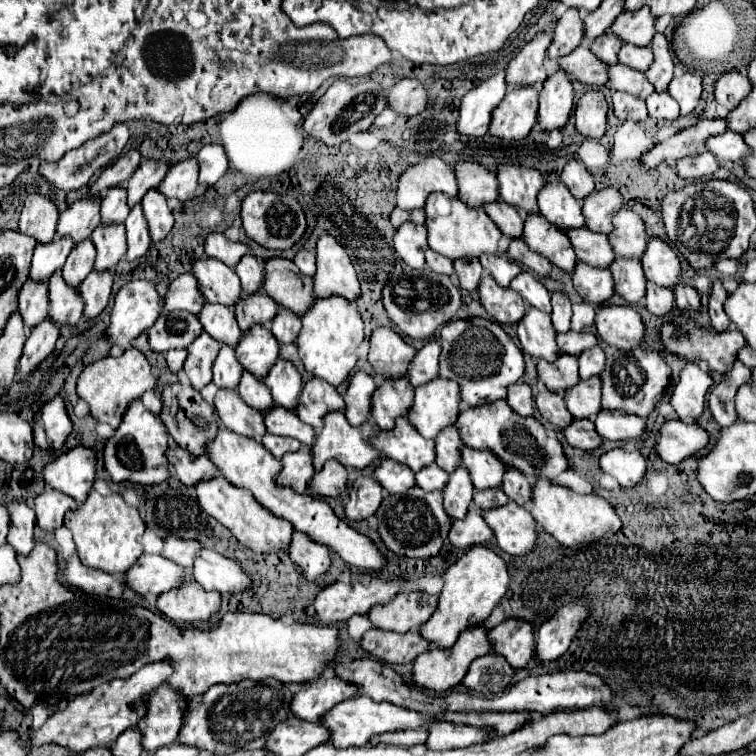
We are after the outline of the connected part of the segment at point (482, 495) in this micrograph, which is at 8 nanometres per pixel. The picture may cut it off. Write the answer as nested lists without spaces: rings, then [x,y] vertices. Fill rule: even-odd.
[[[477,490],[473,502],[479,510],[491,510],[491,508],[505,506],[509,502],[509,498],[501,490]]]

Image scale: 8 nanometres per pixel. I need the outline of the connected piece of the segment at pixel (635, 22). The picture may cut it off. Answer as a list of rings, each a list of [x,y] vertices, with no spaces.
[[[649,10],[623,12],[611,26],[611,32],[621,38],[625,44],[633,46],[649,46],[655,36],[655,18]]]

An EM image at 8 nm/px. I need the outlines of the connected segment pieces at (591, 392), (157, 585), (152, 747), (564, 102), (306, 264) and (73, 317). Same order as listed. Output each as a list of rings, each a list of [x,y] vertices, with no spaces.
[[[581,380],[579,386],[575,386],[575,390],[567,390],[565,402],[575,418],[597,416],[601,412],[601,380]]]
[[[143,554],[139,562],[131,570],[127,570],[125,580],[137,594],[163,594],[173,588],[179,588],[185,580],[191,578],[191,572],[187,572],[183,566],[163,558],[163,556],[151,556]]]
[[[161,684],[157,690],[147,694],[145,702],[147,714],[137,722],[137,730],[143,736],[141,746],[147,752],[155,752],[157,748],[175,742],[187,700],[179,698],[179,694],[175,694],[167,684]]]
[[[557,70],[545,80],[543,90],[539,92],[539,112],[537,124],[543,132],[559,130],[567,124],[573,108],[573,84],[563,70]]]
[[[301,248],[293,260],[297,264],[297,268],[301,270],[303,276],[313,276],[315,274],[315,250],[305,250]]]
[[[61,272],[53,274],[49,280],[49,304],[49,320],[55,322],[59,328],[79,324],[83,302],[79,302],[79,292],[71,290],[71,286],[63,282]]]

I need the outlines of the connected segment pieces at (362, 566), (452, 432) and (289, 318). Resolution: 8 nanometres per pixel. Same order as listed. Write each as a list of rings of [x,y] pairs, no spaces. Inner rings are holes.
[[[221,426],[217,438],[207,444],[207,450],[209,450],[209,458],[215,460],[215,466],[219,466],[219,472],[225,476],[227,482],[239,488],[247,488],[263,508],[267,508],[273,516],[291,522],[293,528],[297,532],[307,534],[309,540],[331,548],[347,564],[359,570],[379,572],[385,568],[387,560],[381,554],[381,550],[373,544],[373,540],[359,534],[355,528],[351,528],[341,518],[337,518],[331,506],[323,498],[315,498],[311,494],[297,494],[289,488],[277,486],[277,476],[283,468],[281,460],[275,460],[275,456],[269,450],[265,450],[259,442],[255,442],[253,438],[239,438],[237,434],[231,434],[231,430],[225,430]]]
[[[449,426],[447,430],[443,430],[443,434],[439,434],[439,438],[435,438],[435,450],[437,450],[437,466],[443,466],[443,470],[447,474],[451,474],[453,470],[457,470],[461,466],[461,450],[463,450],[463,440],[457,432],[455,426]]]
[[[279,308],[275,322],[271,322],[271,332],[279,344],[293,344],[301,330],[301,320],[289,314],[287,308]]]

